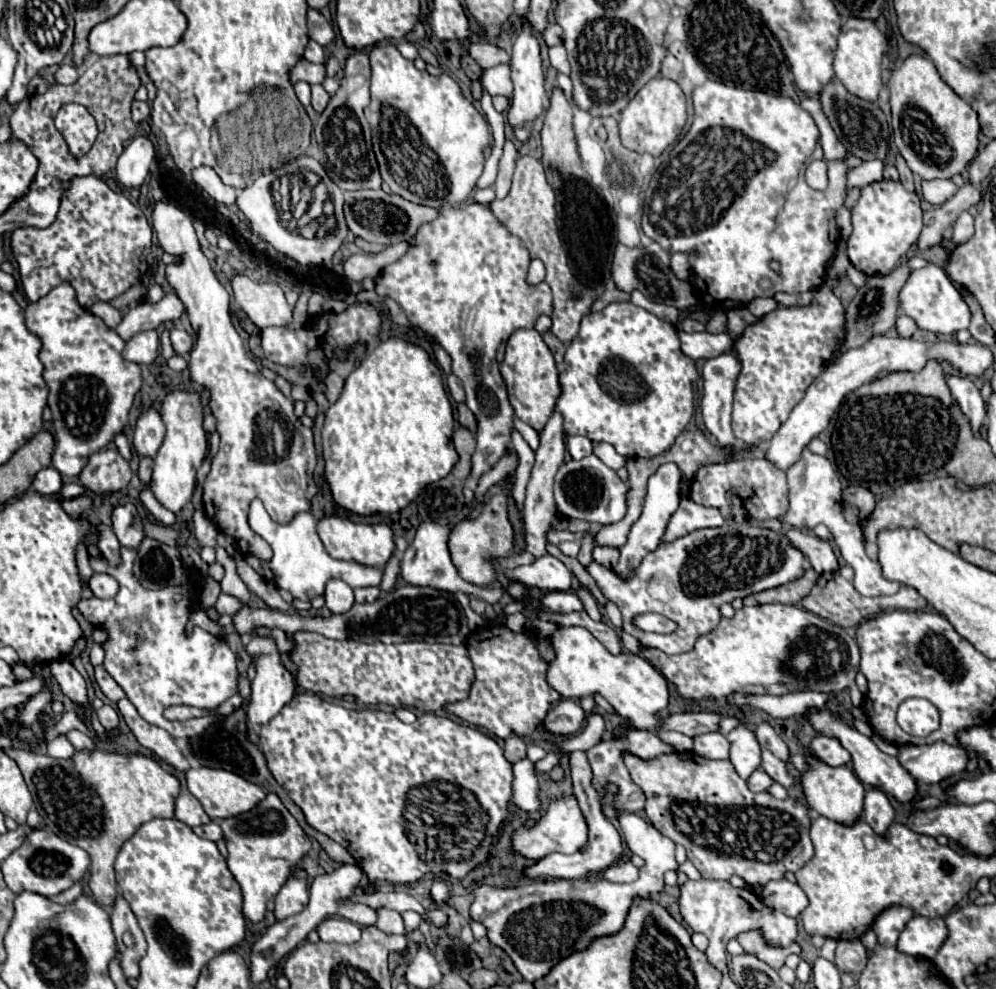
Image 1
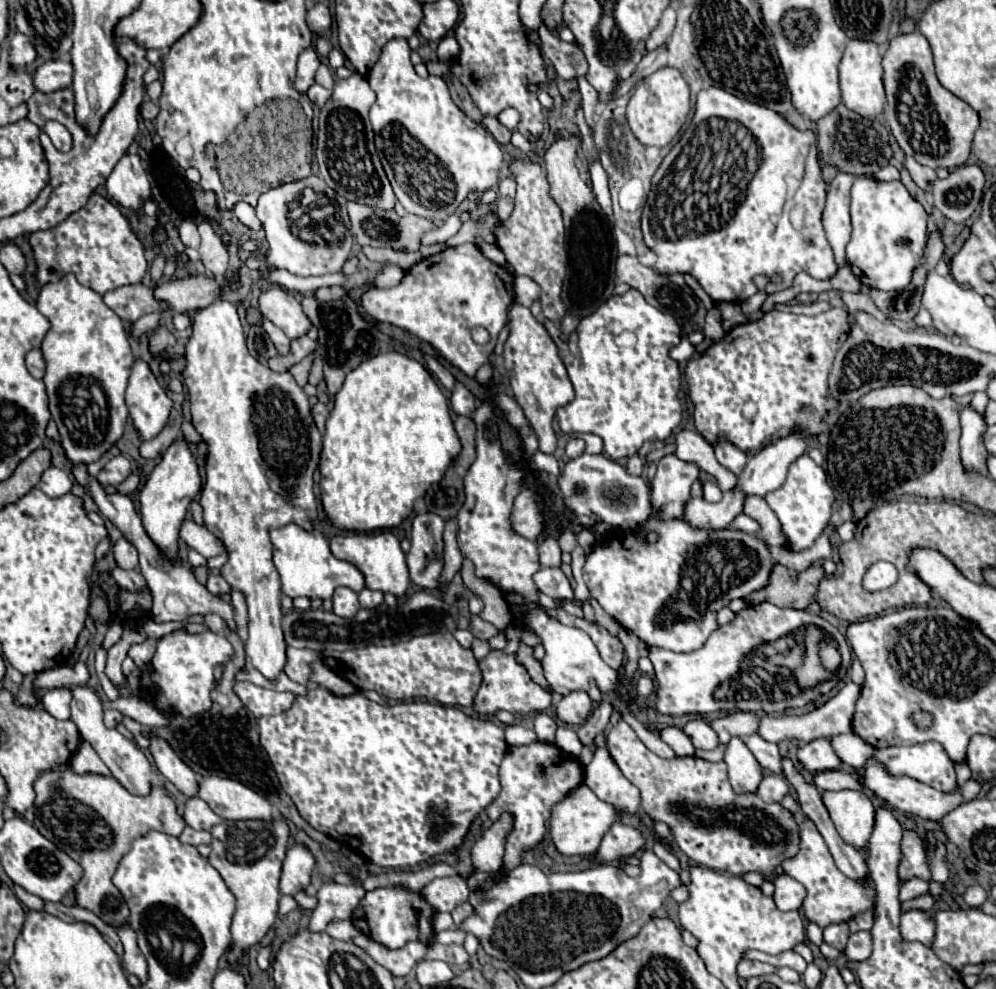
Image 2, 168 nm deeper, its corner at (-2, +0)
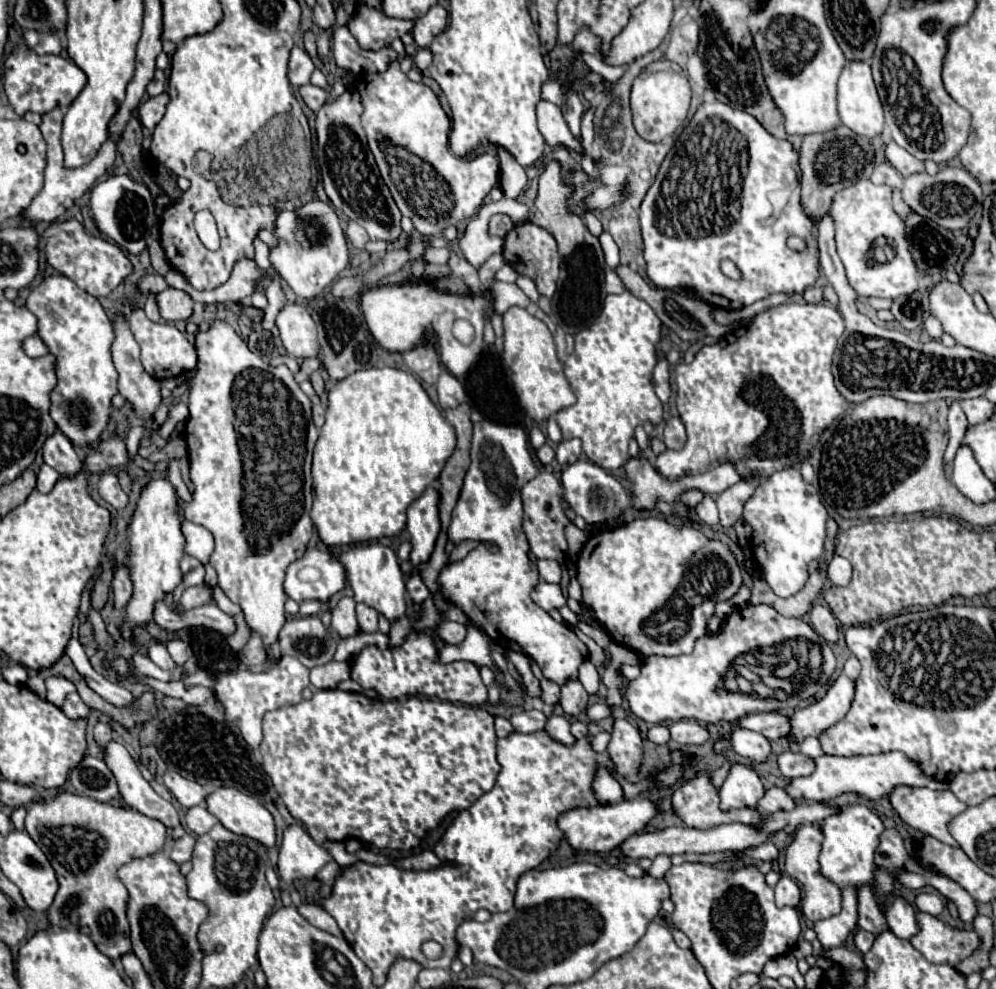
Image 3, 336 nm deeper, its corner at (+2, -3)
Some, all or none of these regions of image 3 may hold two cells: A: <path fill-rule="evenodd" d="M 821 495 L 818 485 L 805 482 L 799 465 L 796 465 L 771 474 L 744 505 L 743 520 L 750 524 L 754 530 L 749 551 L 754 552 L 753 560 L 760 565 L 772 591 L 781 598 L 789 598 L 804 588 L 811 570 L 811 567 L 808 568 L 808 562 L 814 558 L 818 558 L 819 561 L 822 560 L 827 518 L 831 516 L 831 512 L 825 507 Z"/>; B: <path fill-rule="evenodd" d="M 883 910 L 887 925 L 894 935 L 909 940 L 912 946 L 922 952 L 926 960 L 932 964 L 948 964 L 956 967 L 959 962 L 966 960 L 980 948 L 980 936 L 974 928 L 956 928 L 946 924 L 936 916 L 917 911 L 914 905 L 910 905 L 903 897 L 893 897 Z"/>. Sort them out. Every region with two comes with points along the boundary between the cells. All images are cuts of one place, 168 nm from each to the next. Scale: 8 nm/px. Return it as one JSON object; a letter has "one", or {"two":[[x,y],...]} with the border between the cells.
{"A":"one","B":{"two":[[917,911],[915,918],[919,929],[909,940]]}}

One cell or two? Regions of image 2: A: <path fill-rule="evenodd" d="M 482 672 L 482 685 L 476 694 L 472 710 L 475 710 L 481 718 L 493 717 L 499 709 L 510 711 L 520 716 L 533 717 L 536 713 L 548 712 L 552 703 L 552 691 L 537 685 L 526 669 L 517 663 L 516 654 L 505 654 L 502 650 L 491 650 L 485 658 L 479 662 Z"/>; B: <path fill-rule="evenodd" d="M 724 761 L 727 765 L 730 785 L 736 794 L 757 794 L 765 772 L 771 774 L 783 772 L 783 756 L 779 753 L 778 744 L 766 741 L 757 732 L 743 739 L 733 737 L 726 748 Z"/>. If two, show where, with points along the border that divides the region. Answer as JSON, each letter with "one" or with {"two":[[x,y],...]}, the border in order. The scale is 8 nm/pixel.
{"A":"one","B":{"two":[[743,739],[744,744],[765,771]]}}

